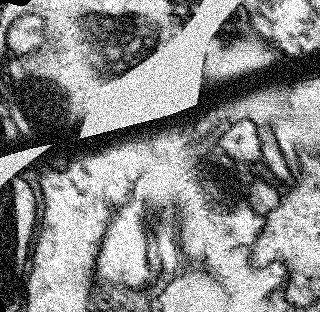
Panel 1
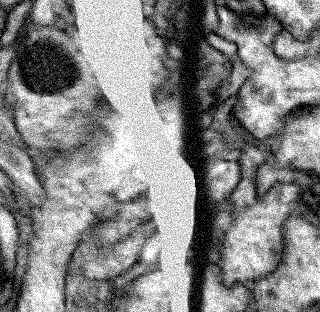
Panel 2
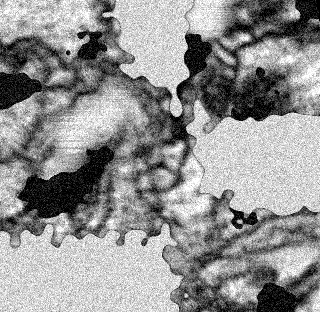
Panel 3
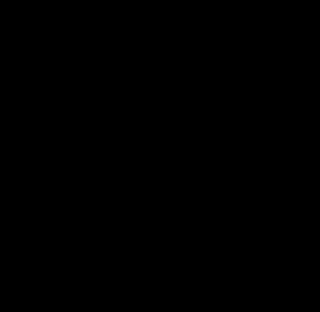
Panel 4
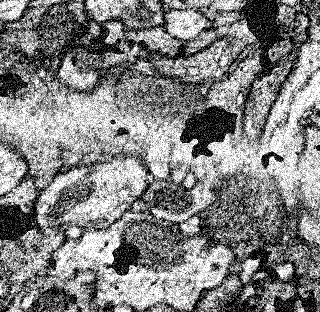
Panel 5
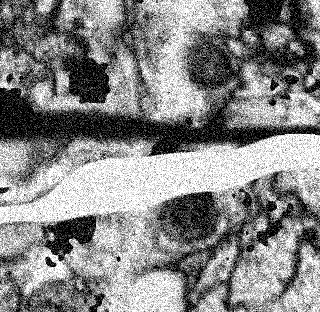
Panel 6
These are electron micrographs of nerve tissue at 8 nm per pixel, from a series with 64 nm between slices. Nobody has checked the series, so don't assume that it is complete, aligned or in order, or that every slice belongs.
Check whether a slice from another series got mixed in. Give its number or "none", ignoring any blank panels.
5

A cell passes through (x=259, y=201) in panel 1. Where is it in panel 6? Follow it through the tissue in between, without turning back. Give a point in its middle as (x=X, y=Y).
(x=220, y=269)

